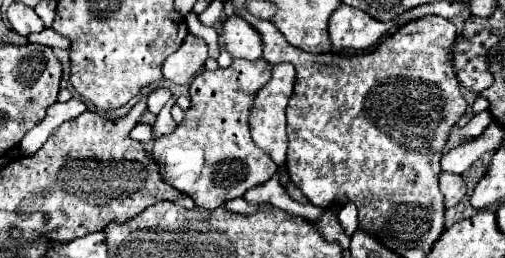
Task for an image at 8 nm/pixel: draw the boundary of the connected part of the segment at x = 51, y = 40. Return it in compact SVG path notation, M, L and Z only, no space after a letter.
M45 28L43 32L39 34L29 34L27 36L29 42L37 42L37 44L45 44L45 46L51 46L51 48L67 48L69 46L69 40L65 40L65 36L61 38L57 32L53 32L51 28Z

